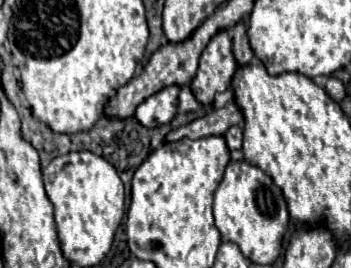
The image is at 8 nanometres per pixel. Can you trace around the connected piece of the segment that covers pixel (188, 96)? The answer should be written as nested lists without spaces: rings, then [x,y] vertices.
[[[184,85],[182,91],[180,91],[180,99],[178,99],[178,107],[182,113],[192,113],[192,111],[198,111],[200,109],[200,103],[196,101],[196,97],[192,95],[190,87]]]

